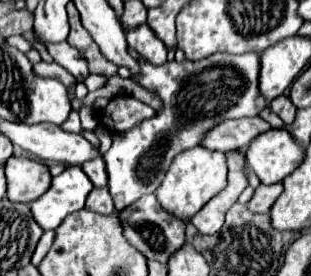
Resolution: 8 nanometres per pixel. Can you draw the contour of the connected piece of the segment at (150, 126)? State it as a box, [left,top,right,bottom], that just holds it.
[103,48,267,212]

